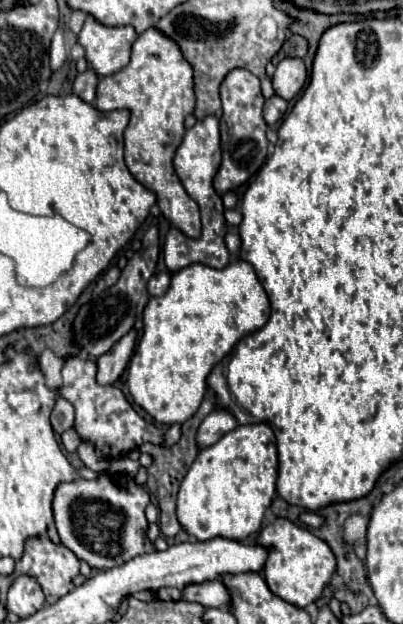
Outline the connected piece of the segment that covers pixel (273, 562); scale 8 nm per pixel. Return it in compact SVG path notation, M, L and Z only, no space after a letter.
M279 517L271 525L263 527L257 537L257 543L267 547L269 551L267 563L263 567L269 589L297 607L307 607L309 603L313 603L335 573L335 557L329 545L289 519Z

